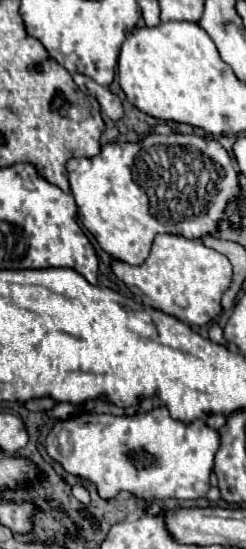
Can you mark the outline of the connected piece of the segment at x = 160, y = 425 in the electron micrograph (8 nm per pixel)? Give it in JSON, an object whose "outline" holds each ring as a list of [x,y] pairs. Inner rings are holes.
{"outline":[[[157,406],[151,412],[133,416],[121,414],[79,414],[57,422],[47,436],[47,454],[63,466],[65,472],[91,482],[103,500],[117,498],[121,492],[131,492],[137,500],[197,500],[209,490],[209,474],[213,456],[219,448],[219,432],[205,426],[203,420],[191,424],[171,418],[167,406]],[[65,430],[71,442],[71,454],[59,454],[57,434]]]}

